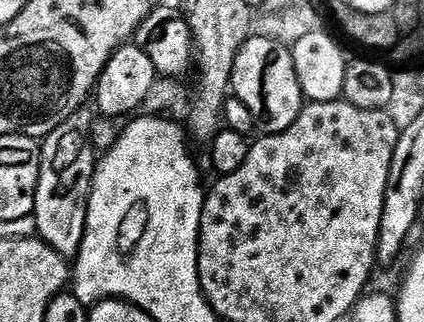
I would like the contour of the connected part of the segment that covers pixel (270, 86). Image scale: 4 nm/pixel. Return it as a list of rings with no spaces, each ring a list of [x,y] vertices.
[[[254,36],[246,40],[235,56],[231,90],[239,100],[243,100],[247,112],[251,112],[256,129],[261,130],[262,135],[278,134],[291,128],[307,102],[295,72],[292,49],[274,40]]]

